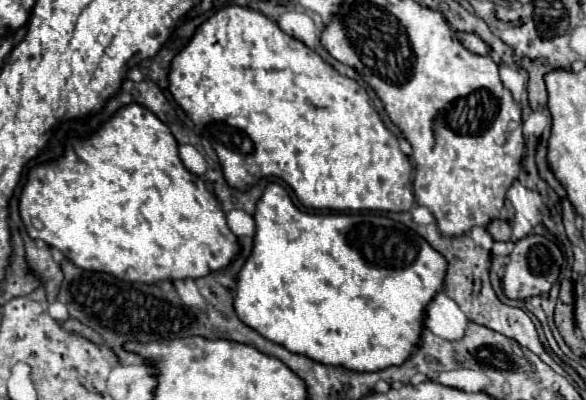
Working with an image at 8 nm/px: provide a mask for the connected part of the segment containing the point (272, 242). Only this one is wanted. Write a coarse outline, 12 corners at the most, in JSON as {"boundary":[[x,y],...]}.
{"boundary":[[268,183],[236,313],[292,353],[402,365],[446,259]]}

